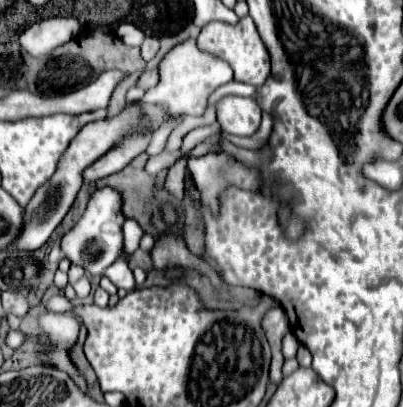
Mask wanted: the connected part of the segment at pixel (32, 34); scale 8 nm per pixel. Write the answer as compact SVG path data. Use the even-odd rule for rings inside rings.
M59 16L59 18L41 20L41 22L35 22L33 26L29 26L19 36L19 44L31 56L41 58L41 56L51 54L57 46L69 42L75 34L79 34L79 22L75 18Z

